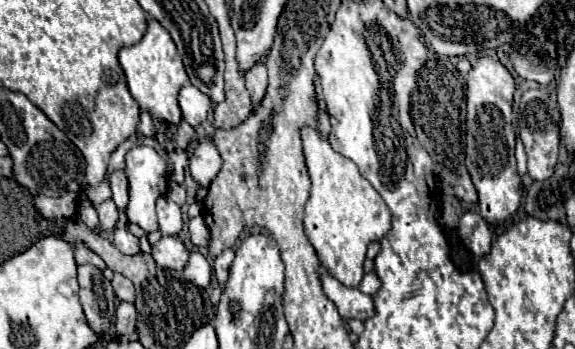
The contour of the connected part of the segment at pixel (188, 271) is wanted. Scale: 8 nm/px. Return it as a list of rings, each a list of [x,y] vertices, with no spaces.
[[[191,252],[189,254],[189,262],[183,268],[183,278],[193,282],[197,288],[207,288],[211,284],[211,266],[207,262],[207,258],[201,252]]]

